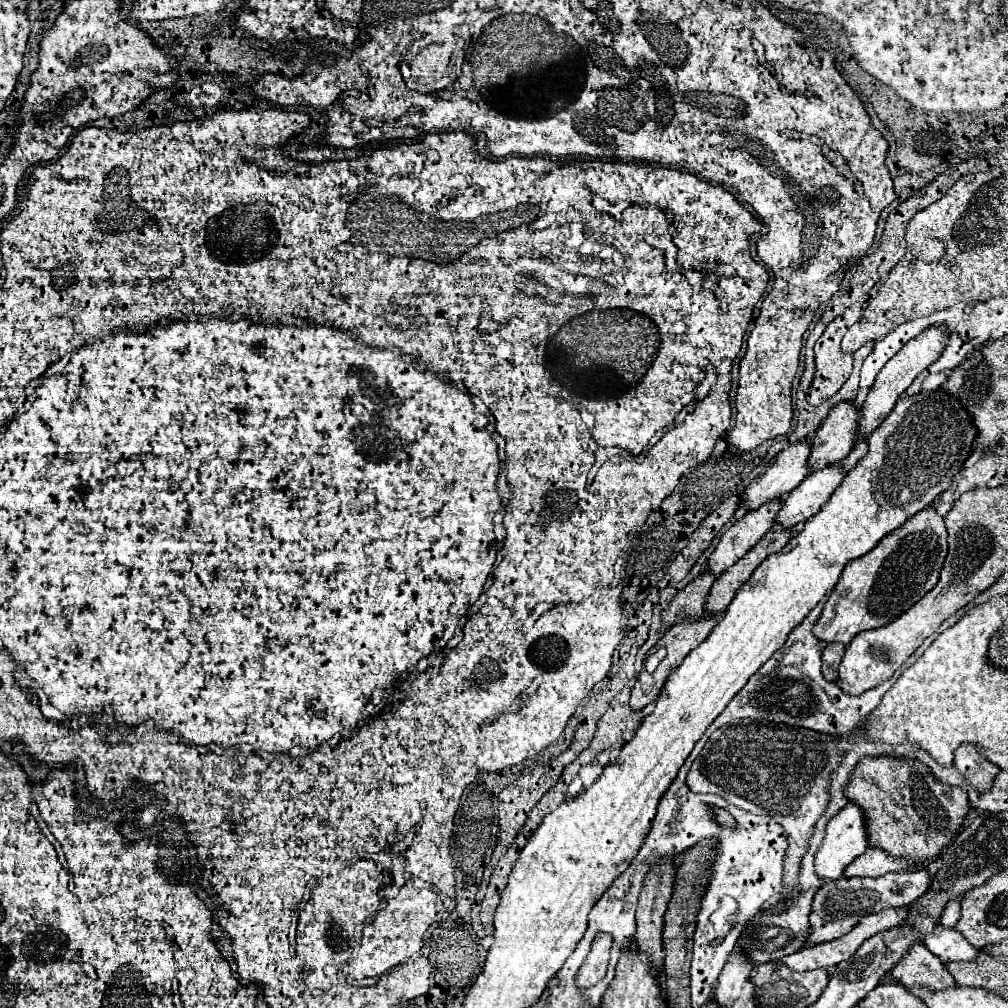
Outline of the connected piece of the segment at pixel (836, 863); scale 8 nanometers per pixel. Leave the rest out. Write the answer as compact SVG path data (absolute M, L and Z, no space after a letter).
M849 804L845 808L841 808L825 826L825 838L815 854L815 872L819 874L819 878L825 880L837 880L843 874L843 868L853 862L857 856L861 856L865 852L865 848L869 846L867 842L867 832L865 832L865 818L859 806Z

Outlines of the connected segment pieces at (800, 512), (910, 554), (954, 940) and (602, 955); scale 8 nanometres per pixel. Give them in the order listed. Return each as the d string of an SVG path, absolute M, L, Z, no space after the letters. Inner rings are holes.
M827 466L823 470L811 472L793 492L789 492L787 498L783 498L775 524L787 530L815 516L829 500L833 490L841 484L843 476L845 474L839 466Z
M929 506L929 510L917 512L909 522L893 530L893 534L883 538L869 554L845 566L815 624L815 636L827 644L841 642L847 646L859 632L893 622L893 618L909 610L937 584L945 556L947 528L943 518Z
M937 922L931 934L921 938L921 942L941 960L955 960L955 962L969 962L975 960L977 948L973 948L959 932L949 932Z
M599 934L593 942L591 954L587 956L587 960L581 966L579 976L577 976L577 984L581 988L591 986L605 976L607 962L609 962L609 948L611 948L611 936L609 934Z

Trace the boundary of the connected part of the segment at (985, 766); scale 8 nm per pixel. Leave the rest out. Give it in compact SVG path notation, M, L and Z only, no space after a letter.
M969 744L959 746L955 754L955 766L963 772L967 782L977 790L977 792L987 792L995 780L995 774L999 768L983 758L979 748L973 748Z

